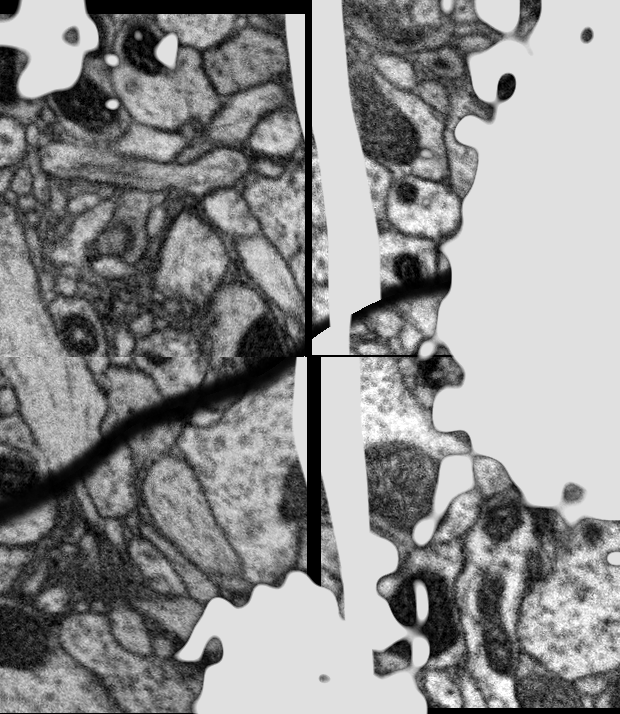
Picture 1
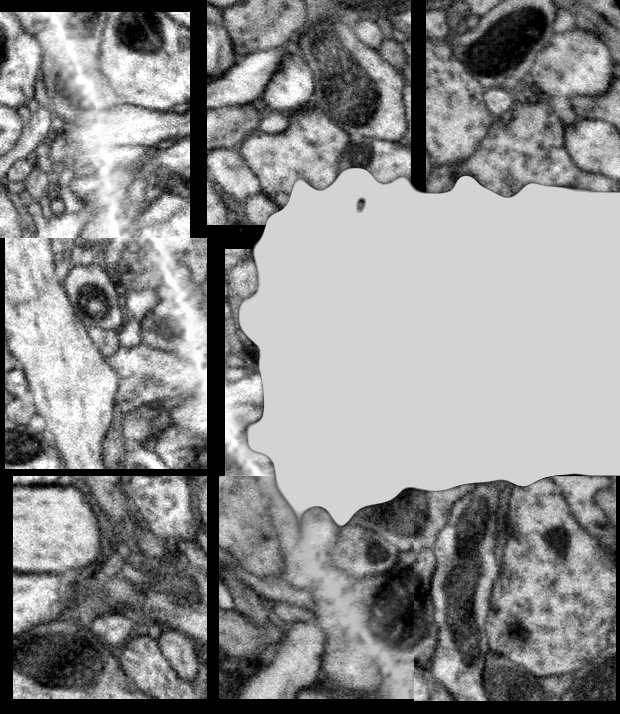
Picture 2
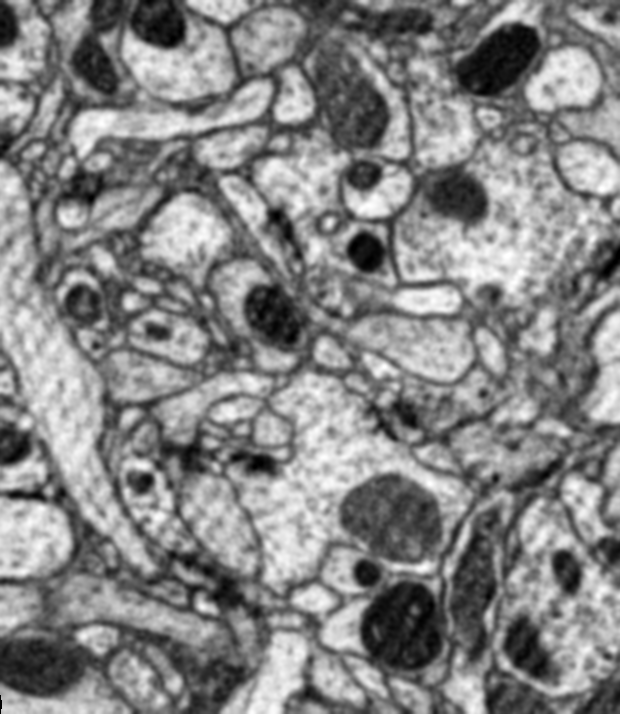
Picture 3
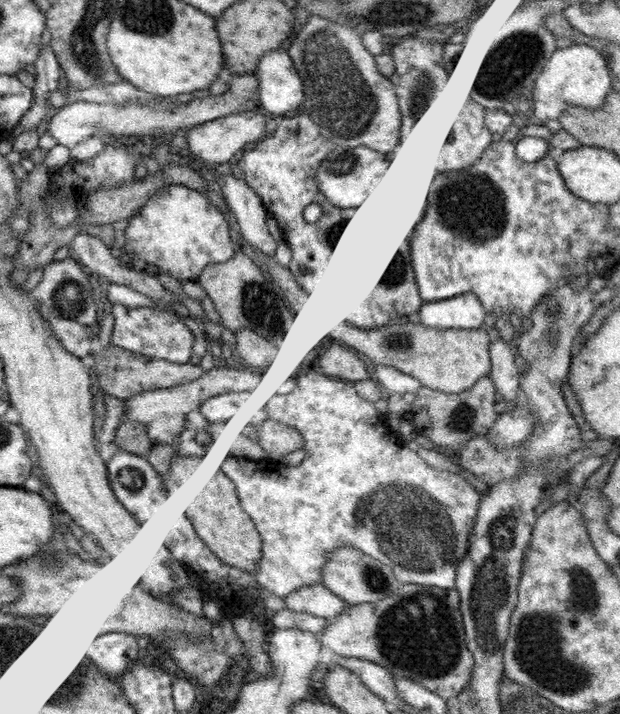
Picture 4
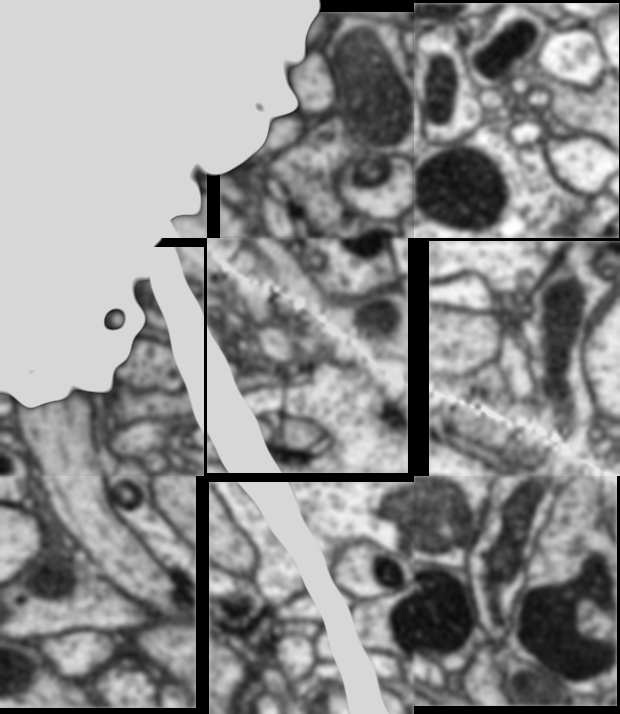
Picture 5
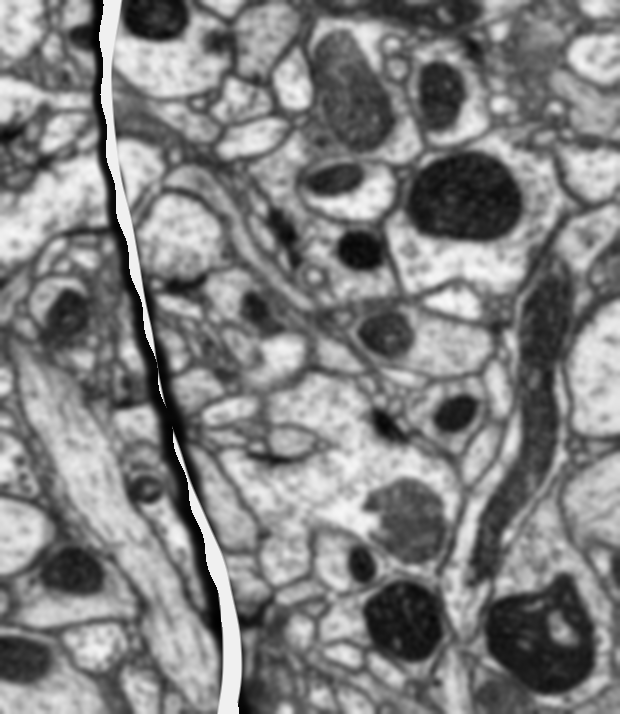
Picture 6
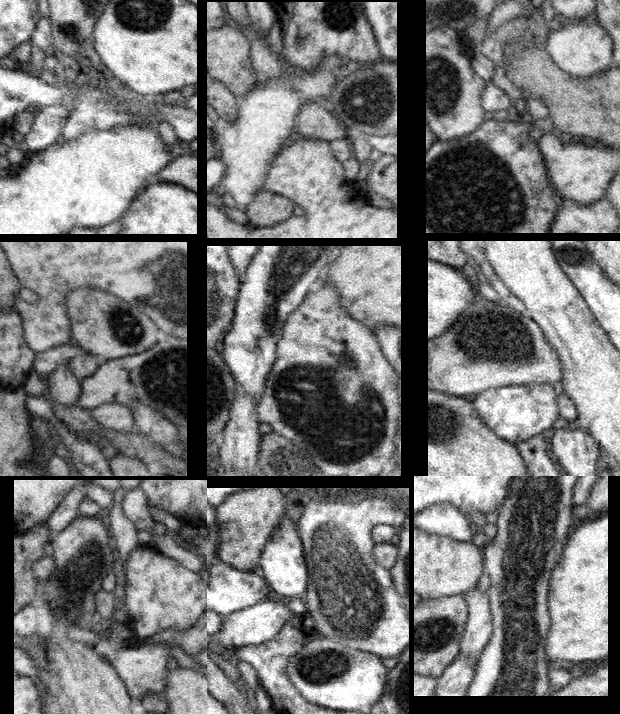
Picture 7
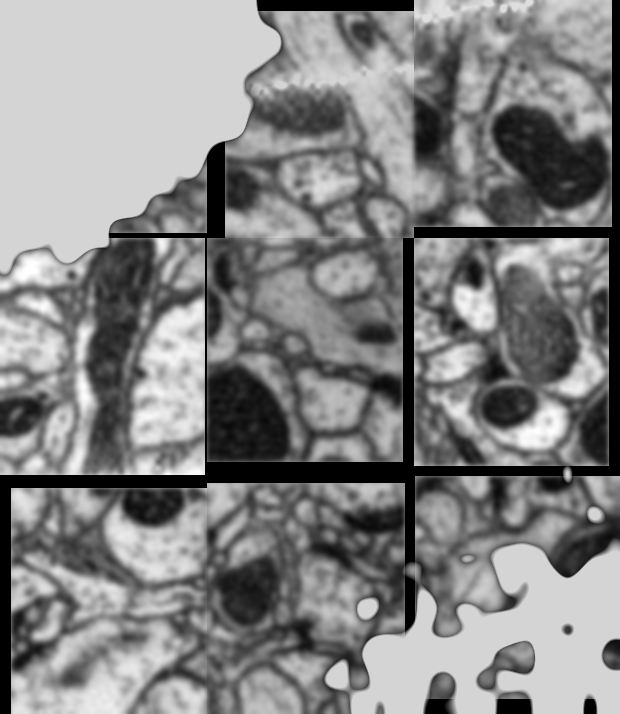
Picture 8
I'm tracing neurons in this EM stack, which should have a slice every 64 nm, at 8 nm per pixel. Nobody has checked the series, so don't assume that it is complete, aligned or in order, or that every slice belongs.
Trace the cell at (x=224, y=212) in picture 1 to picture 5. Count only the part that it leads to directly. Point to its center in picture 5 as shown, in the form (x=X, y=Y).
(x=278, y=219)

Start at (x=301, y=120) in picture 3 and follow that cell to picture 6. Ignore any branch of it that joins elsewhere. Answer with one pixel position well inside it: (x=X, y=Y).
(x=292, y=79)

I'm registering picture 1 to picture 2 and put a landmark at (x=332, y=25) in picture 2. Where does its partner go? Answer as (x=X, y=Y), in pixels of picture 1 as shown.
(x=366, y=59)

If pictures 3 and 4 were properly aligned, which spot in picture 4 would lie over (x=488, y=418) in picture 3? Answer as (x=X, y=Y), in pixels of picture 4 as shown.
(x=499, y=425)

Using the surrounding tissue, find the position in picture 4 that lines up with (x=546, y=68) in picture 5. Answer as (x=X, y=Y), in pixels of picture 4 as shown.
(x=549, y=83)

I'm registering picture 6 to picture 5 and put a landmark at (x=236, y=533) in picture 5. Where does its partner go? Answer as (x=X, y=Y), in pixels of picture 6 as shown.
(x=244, y=516)

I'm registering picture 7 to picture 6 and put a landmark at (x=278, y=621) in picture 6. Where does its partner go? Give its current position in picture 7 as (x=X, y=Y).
(x=41, y=387)

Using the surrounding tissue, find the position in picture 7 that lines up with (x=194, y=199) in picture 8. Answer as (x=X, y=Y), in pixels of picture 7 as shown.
(x=150, y=447)

